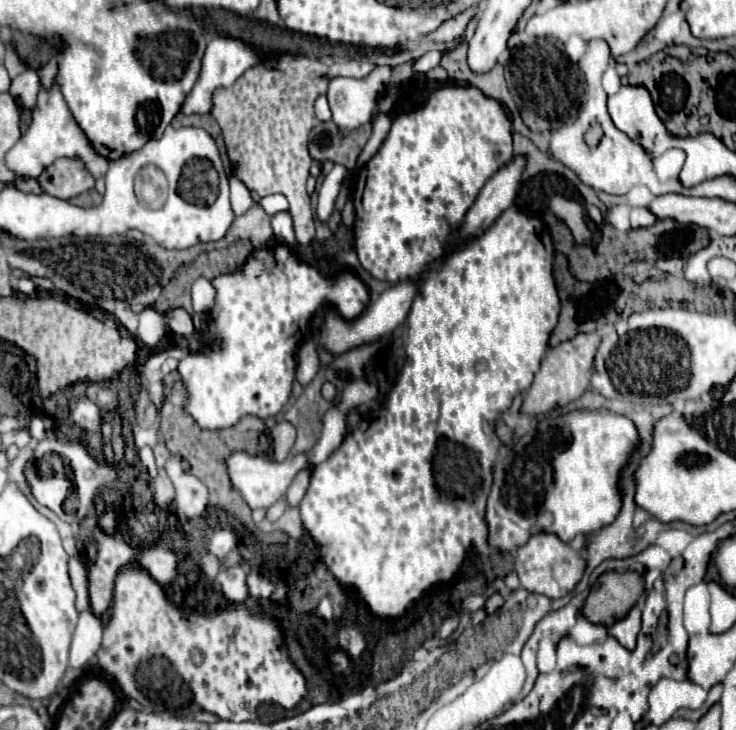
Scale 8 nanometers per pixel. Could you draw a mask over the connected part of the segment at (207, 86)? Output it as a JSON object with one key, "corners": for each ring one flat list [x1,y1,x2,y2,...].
{"corners":[[217,38,217,40,211,40,209,46,207,46,207,52,203,56,203,62,201,62,203,64,201,76,199,76,193,92,183,102,181,112,185,116,191,116,191,114,209,114,213,92,217,88,231,86,247,68,251,68,257,62,259,62,259,56,245,42,241,42,241,40,235,40,235,38]]}

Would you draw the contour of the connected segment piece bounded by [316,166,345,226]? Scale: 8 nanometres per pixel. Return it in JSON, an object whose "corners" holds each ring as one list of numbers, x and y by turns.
{"corners":[[333,166,333,170,325,176,318,191,317,218,323,226,329,226,331,214,335,210,335,200,341,190,341,182,345,178,345,168,343,166]]}

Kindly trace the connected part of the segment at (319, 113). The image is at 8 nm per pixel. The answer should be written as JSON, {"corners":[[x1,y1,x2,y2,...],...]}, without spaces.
{"corners":[[319,96,315,102,315,118,317,120,331,120,331,110,329,110,329,102,325,96]]}

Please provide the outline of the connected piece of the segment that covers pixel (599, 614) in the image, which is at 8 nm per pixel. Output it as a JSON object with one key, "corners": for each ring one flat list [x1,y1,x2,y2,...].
{"corners":[[605,572,591,588,583,606,583,616,593,624,611,626,629,612,641,594,643,580,639,572]]}

